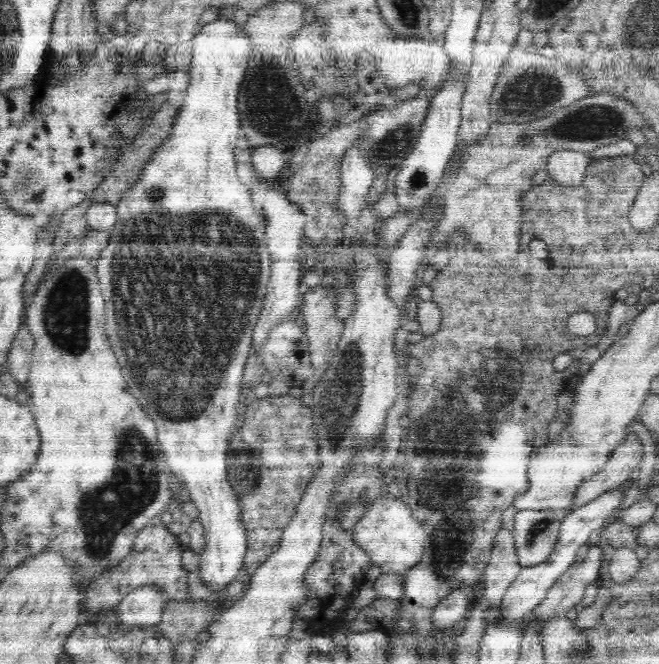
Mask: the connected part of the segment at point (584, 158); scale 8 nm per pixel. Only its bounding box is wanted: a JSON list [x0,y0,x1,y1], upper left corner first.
[545,150,592,186]

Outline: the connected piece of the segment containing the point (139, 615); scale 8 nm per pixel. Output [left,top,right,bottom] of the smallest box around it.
[115,585,165,632]

